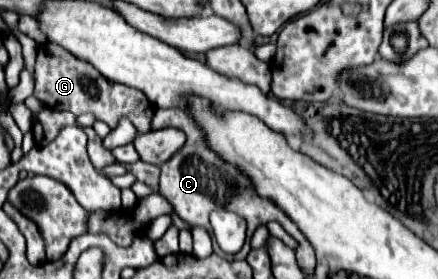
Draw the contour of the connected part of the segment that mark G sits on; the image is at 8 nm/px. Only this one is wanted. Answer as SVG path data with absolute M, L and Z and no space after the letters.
M56 44L38 46L34 96L54 110L70 110L76 116L92 112L96 120L106 122L110 128L116 128L118 120L126 116L138 132L148 132L154 114L154 106L140 90L106 80L92 64L74 58L72 54L68 54L68 50L62 50L62 46Z

